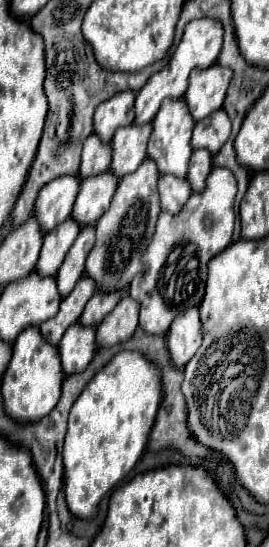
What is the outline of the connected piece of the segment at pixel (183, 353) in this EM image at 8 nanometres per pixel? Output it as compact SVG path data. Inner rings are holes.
M187 310L185 314L179 314L169 332L167 332L167 346L171 354L171 362L175 368L183 368L191 356L199 350L201 346L201 322L199 322L199 310Z

